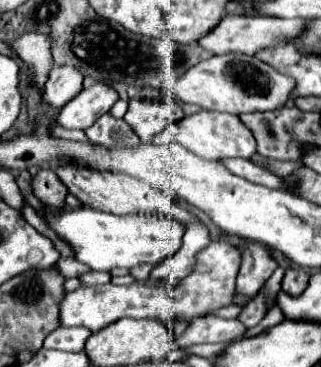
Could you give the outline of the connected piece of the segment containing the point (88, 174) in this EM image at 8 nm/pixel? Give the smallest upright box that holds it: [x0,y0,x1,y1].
[55,166,201,226]

